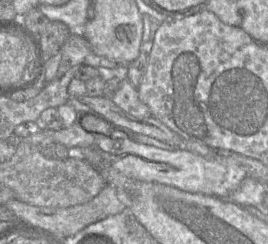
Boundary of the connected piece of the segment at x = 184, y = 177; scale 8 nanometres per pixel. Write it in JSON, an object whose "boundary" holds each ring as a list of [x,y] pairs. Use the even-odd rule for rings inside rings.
{"boundary":[[[106,136],[90,147],[70,150],[70,157],[81,157],[99,173],[104,169],[113,169],[138,181],[165,184],[189,193],[226,199],[247,177],[246,171],[232,161],[206,159],[183,149],[166,151],[139,144],[131,138],[112,139]]]}

